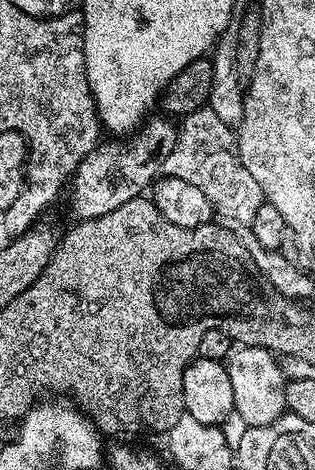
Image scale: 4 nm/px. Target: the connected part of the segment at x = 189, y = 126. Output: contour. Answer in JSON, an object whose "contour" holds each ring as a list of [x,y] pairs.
{"contour":[[[200,107],[194,113],[183,116],[176,132],[176,144],[174,149],[170,149],[170,157],[166,157],[162,171],[167,178],[198,185],[219,218],[230,217],[251,224],[254,213],[258,213],[266,200],[258,181],[250,177],[250,169],[242,165],[240,156],[233,150],[233,139],[233,128],[227,127],[214,109]]]}

